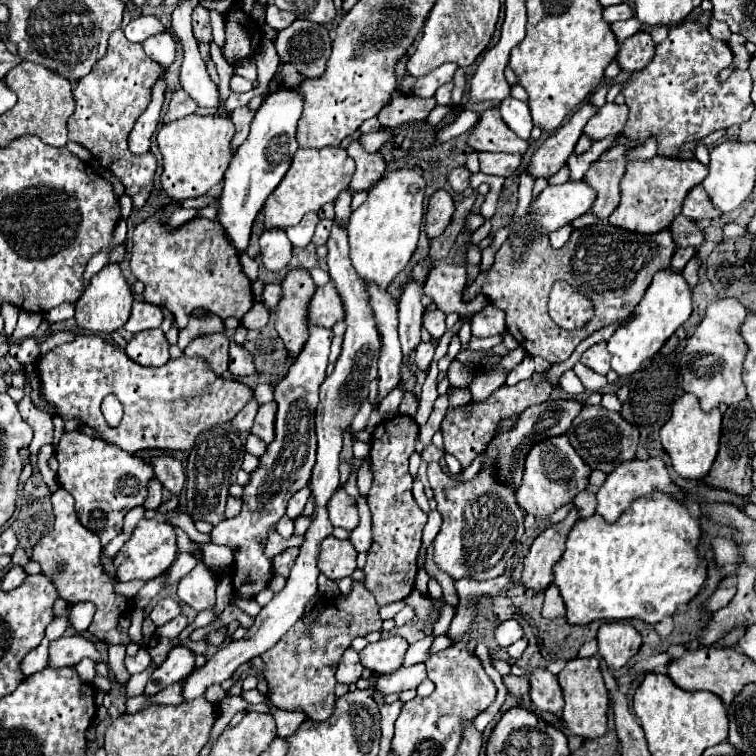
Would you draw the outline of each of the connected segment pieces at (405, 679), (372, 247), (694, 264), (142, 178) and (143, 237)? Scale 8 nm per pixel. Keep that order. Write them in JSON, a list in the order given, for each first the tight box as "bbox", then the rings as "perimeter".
[{"bbox":[373,664,427,696],"perimeter":[[[415,664],[411,668],[401,666],[399,670],[395,670],[395,672],[387,674],[387,676],[381,676],[373,684],[373,688],[379,690],[383,696],[387,696],[387,694],[393,694],[393,692],[403,692],[403,690],[417,688],[425,678],[427,678],[425,664]]]},{"bbox":[347,168,425,288],"perimeter":[[[401,168],[389,172],[369,190],[367,200],[351,214],[351,222],[347,226],[351,262],[365,282],[377,282],[379,288],[387,288],[411,260],[425,214],[425,186],[423,176],[415,170]]]},{"bbox":[682,252,699,289],"perimeter":[[[696,252],[693,258],[691,258],[691,260],[687,263],[686,267],[682,272],[683,277],[685,278],[686,282],[688,283],[691,289],[693,289],[696,286],[699,280],[698,262],[699,257],[698,253]]]},{"bbox":[69,30,163,210],"perimeter":[[[115,30],[109,38],[107,54],[93,66],[93,70],[79,80],[73,90],[77,110],[69,118],[69,140],[87,148],[101,166],[109,168],[125,186],[125,194],[131,196],[133,208],[139,210],[145,206],[149,194],[153,192],[153,178],[157,170],[157,158],[135,156],[129,152],[129,132],[137,122],[139,114],[151,102],[151,86],[161,76],[163,68],[143,54],[141,44],[127,42],[123,30]]]},{"bbox":[131,212,253,330],"perimeter":[[[157,212],[153,218],[139,224],[133,232],[131,272],[145,284],[145,302],[171,310],[179,330],[187,326],[195,308],[241,320],[253,306],[251,280],[241,270],[239,252],[225,238],[223,228],[207,218],[193,218],[168,230],[163,224],[163,212]]]}]

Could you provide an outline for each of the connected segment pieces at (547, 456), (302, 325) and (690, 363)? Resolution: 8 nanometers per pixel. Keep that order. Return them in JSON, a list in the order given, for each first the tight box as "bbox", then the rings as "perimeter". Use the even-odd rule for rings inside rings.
[{"bbox":[517,436,591,518],"perimeter":[[[567,436],[547,438],[545,442],[539,442],[531,448],[527,462],[525,462],[525,474],[523,484],[517,490],[517,502],[523,512],[533,514],[537,518],[551,516],[557,508],[571,502],[579,492],[587,488],[591,468],[579,458],[579,454],[569,444]]]},{"bbox":[275,268,315,358],"perimeter":[[[303,268],[289,270],[283,280],[283,298],[275,308],[275,330],[285,342],[289,358],[297,358],[309,338],[307,302],[311,302],[311,294],[315,294],[315,284],[309,272]]]},{"bbox":[681,298,747,412],"perimeter":[[[723,298],[707,308],[703,322],[697,326],[695,334],[687,340],[681,356],[683,390],[699,398],[701,408],[707,412],[719,404],[739,404],[747,398],[745,384],[741,380],[741,366],[747,356],[747,344],[739,334],[739,326],[747,316],[745,306],[735,298]]]}]

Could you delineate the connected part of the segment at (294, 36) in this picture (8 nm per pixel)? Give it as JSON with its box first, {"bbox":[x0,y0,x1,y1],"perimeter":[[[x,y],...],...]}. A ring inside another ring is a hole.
{"bbox":[275,20,331,78],"perimeter":[[[295,20],[275,40],[281,62],[291,62],[305,78],[319,78],[331,54],[331,38],[325,24]]]}

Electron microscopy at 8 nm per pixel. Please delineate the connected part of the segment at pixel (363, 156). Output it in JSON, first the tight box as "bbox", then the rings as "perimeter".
{"bbox":[347,140,385,194],"perimeter":[[[359,140],[349,142],[347,152],[355,160],[355,164],[357,164],[357,170],[355,170],[353,180],[349,184],[351,194],[361,192],[361,190],[369,190],[385,172],[385,158],[383,158],[383,154],[381,152],[373,152],[373,154],[367,152],[359,144]]]}

